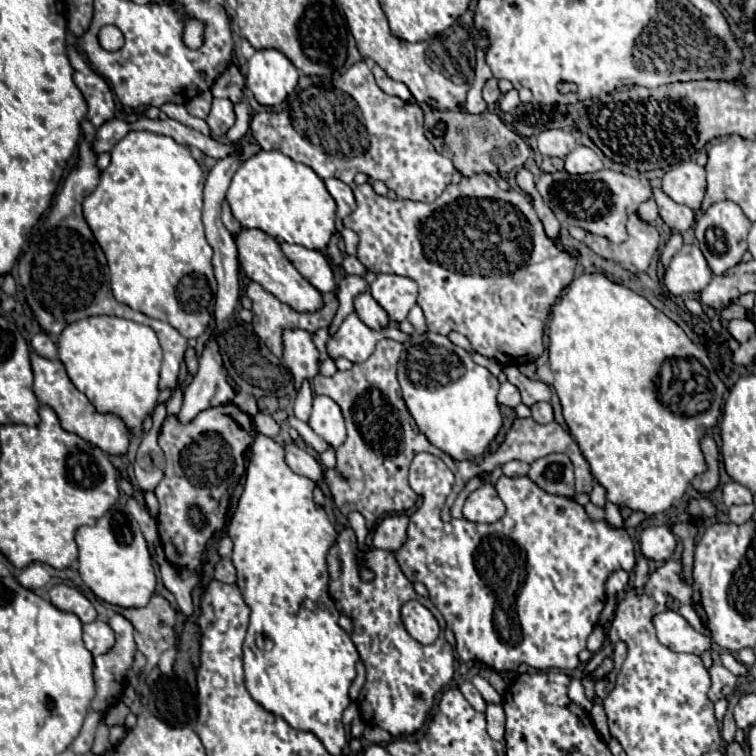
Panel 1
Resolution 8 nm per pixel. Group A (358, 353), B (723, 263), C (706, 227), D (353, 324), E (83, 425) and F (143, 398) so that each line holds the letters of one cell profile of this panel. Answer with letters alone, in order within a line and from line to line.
A D
B C
E
F

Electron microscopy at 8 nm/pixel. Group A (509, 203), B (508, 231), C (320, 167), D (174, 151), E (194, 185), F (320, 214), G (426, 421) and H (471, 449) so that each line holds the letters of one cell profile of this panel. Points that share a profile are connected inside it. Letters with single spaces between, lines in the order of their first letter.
A B
C
D E
F
G H

